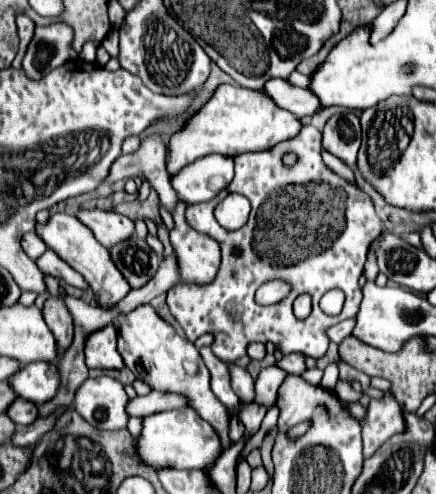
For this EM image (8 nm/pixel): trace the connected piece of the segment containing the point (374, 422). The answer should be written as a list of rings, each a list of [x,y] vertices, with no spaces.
[[[386,391],[384,397],[380,399],[370,399],[366,417],[360,419],[360,427],[362,427],[362,441],[364,441],[364,457],[370,457],[376,445],[384,443],[388,437],[402,433],[406,429],[402,407],[398,405],[398,401],[390,391]]]

